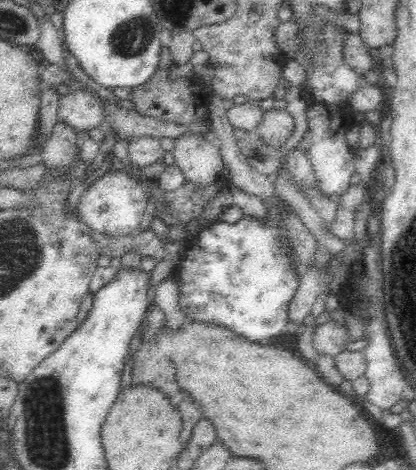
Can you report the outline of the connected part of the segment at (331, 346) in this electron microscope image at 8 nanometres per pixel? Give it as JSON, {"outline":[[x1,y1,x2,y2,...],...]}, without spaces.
{"outline":[[330,319,324,324,317,325,312,336,312,344,314,344,316,353,334,357,345,351,344,346,350,341,349,336,348,328]]}

